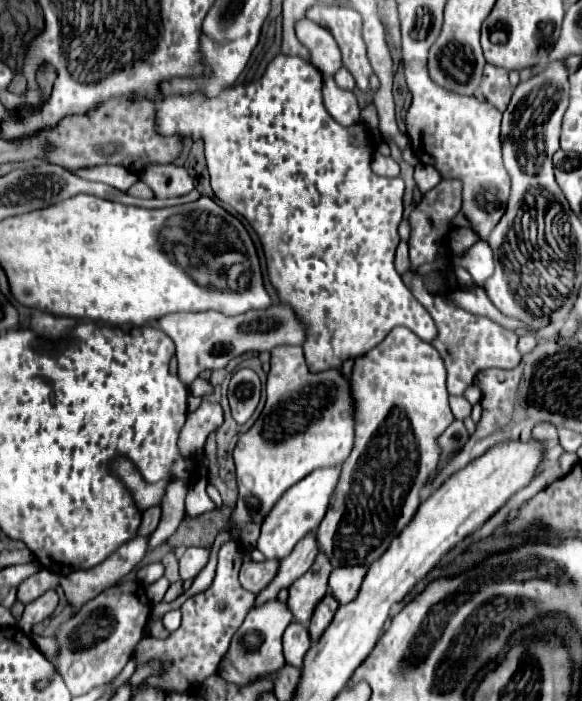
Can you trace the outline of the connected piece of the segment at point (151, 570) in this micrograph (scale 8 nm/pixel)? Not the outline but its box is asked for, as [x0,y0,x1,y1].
[137,564,163,584]

